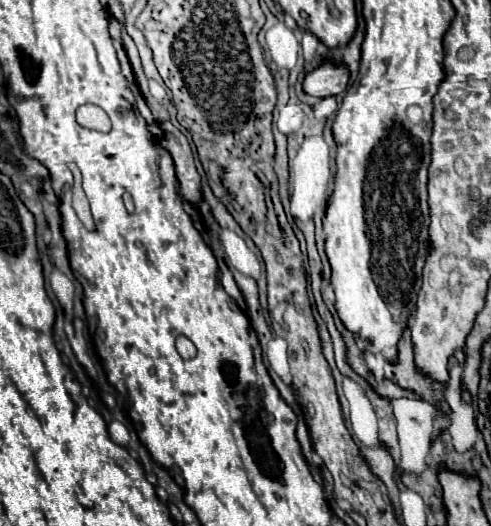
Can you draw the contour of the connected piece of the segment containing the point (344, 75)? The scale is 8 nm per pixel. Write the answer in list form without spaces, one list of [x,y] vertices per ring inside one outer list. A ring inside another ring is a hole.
[[[323,62],[321,66],[317,66],[315,70],[311,70],[305,76],[303,82],[303,90],[311,96],[337,96],[341,92],[345,92],[349,82],[349,70],[345,64],[329,64]]]

